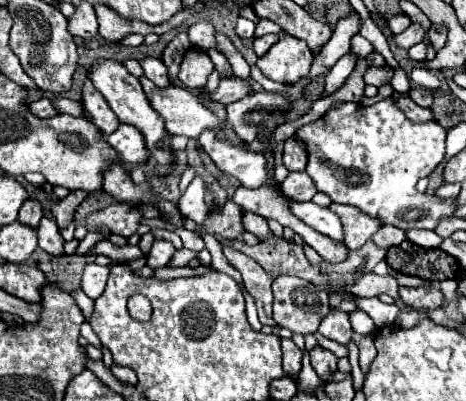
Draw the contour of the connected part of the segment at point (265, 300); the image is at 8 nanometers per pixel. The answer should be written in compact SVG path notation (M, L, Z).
M223 247L223 255L229 259L229 263L243 275L243 285L245 289L255 297L257 311L259 311L259 321L263 325L275 327L271 319L271 307L273 307L273 291L271 291L271 275L251 257L247 257L241 251L235 251L231 247Z

